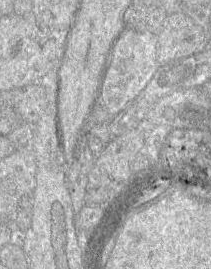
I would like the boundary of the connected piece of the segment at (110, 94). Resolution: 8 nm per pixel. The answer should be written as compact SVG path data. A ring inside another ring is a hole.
M124 29L103 79L101 98L110 114L115 116L120 113L140 94L156 73L160 66L156 58L157 38L157 35L149 32Z

